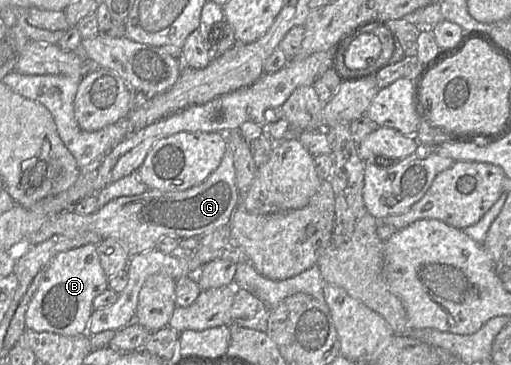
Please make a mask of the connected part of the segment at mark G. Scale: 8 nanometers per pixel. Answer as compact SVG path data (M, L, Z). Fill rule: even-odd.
M227 146L227 151L219 167L198 185L181 191L147 190L138 195L118 197L101 206L95 213L88 215L79 214L71 208L50 216L37 232L23 241L36 245L54 235L83 234L91 231L97 233L102 239L116 239L125 246L130 256L134 256L155 249L159 240L164 236L174 236L176 238L203 237L220 227L229 226L233 213L239 204L240 194L237 186L233 153Z

